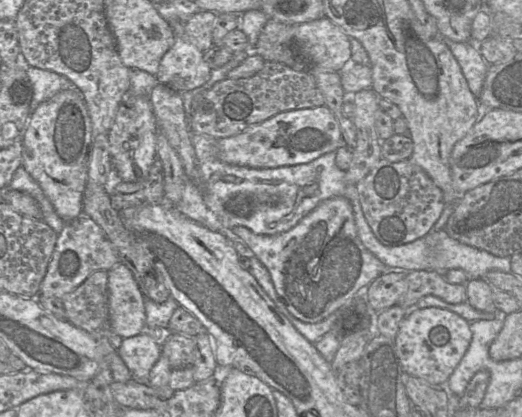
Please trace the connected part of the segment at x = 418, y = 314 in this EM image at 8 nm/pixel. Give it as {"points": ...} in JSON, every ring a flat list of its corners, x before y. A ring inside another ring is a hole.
{"points":[[428,307,410,309,394,338,402,372,431,386,445,386,472,339,470,322,446,309]]}

